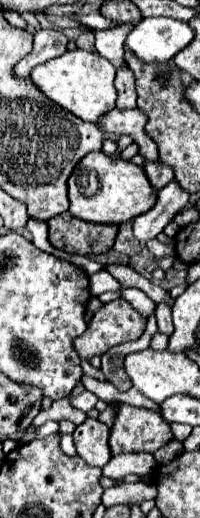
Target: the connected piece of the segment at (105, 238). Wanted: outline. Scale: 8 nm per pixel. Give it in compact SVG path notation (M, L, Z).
M66 211L48 221L48 233L50 243L56 249L72 255L90 255L90 253L106 253L114 245L118 227L86 223L82 219L72 217Z

